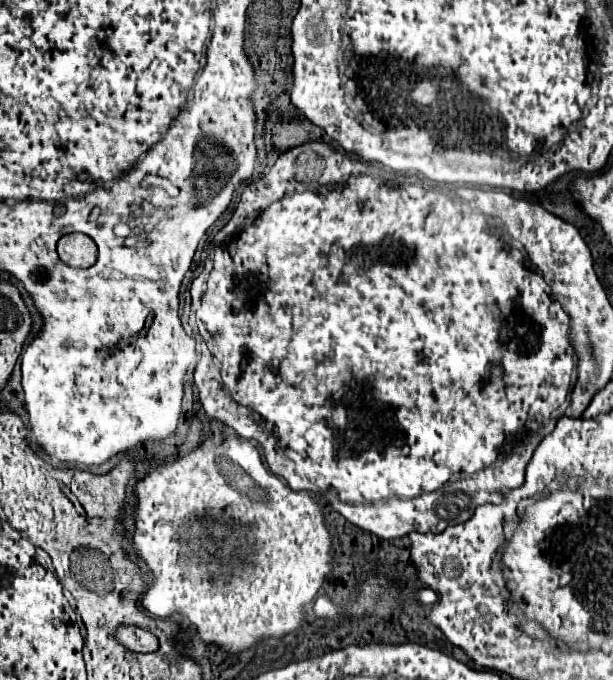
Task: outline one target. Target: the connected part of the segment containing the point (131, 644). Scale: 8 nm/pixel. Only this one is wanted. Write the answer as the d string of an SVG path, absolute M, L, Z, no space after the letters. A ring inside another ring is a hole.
M123 626L123 646L127 646L133 652L155 652L157 638L143 628Z

